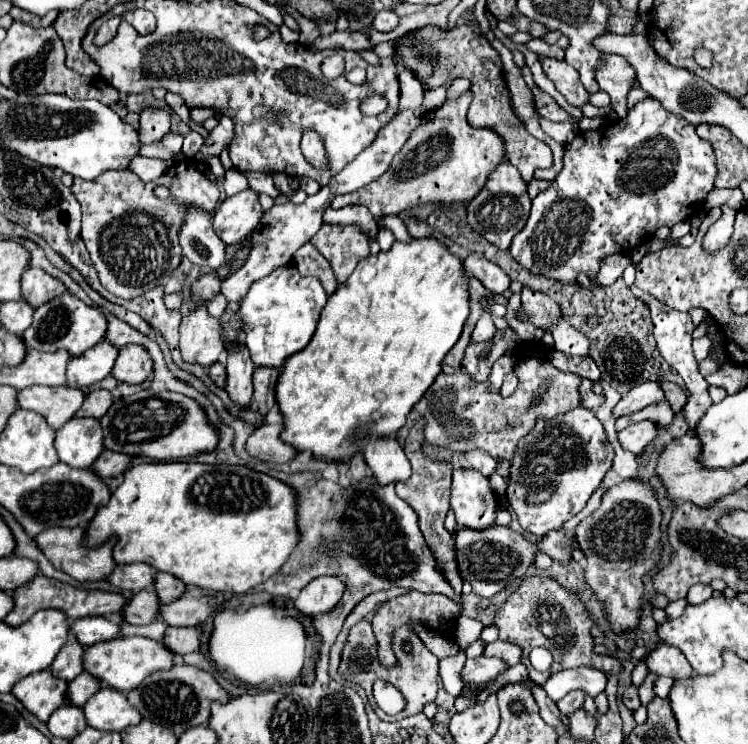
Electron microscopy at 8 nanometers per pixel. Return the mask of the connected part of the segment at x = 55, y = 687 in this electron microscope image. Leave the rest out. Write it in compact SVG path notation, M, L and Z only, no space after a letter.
M43 670L19 680L13 688L13 694L39 720L47 722L49 716L67 702L67 686L69 684L61 678L55 678L51 670Z

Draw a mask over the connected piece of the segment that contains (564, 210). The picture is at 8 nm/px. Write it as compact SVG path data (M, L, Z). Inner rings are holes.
M655 98L635 104L627 118L603 126L595 132L583 132L565 146L565 166L553 184L533 198L531 216L525 228L511 242L511 256L529 272L563 284L577 284L579 274L595 280L605 256L631 252L661 226L673 226L701 212L707 194L717 176L715 156L709 142L695 134L695 126L669 114Z

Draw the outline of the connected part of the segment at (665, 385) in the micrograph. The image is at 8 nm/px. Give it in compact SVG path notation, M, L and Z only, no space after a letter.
M667 380L661 382L661 388L663 388L665 398L667 398L667 402L671 404L673 412L675 412L675 414L681 412L683 406L687 404L687 398L689 398L687 392L685 392L681 386L677 386L677 384L673 384L673 382L667 382Z

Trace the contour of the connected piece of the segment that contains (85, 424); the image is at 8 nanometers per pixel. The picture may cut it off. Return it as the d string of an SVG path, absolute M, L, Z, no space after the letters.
M71 418L57 430L55 448L61 462L73 468L89 468L103 452L103 432L99 420Z

